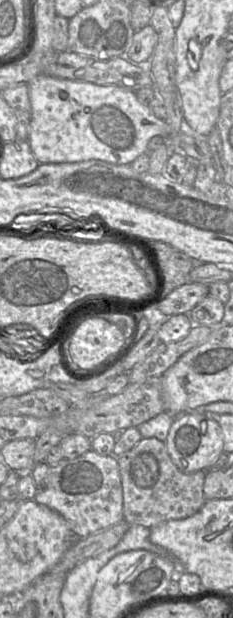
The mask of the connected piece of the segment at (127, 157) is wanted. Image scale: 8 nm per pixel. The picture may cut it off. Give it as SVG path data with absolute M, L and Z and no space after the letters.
M39 75L28 84L31 104L28 144L39 164L74 163L87 160L101 160L115 165L130 164L139 155L147 152L152 137L161 136L169 142L171 153L185 154L194 158L191 162L212 164L212 154L206 137L173 133L163 119L157 118L148 105L141 103L135 92L115 85L96 85L89 82L73 81Z

